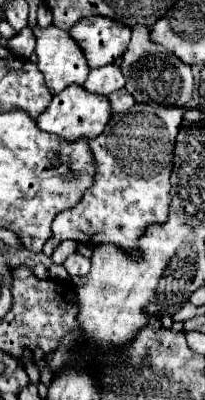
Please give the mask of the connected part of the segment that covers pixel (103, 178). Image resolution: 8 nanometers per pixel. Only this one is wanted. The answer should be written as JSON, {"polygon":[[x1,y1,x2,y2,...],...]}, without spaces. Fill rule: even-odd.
{"polygon":[[134,105,128,113,112,115,108,127,94,143,90,151,96,161,94,187,84,193,82,201,62,211,52,223,52,237,44,245,44,255,52,255,52,249,64,241,74,239,86,245,116,245,132,259,140,259,142,251,138,239,150,225,162,225,168,221,170,209,170,173,174,167,174,145,182,125,184,111,178,107,146,107]]}

